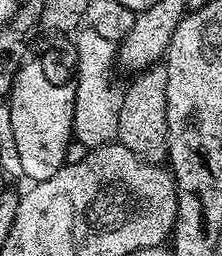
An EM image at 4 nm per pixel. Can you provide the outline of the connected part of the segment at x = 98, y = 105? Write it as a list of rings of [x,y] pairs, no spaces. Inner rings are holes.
[[[84,28],[79,35],[73,48],[73,57],[77,62],[73,137],[87,145],[88,150],[93,150],[98,145],[112,144],[117,138],[117,119],[121,115],[123,102],[120,86],[115,86],[117,45],[89,28]]]

